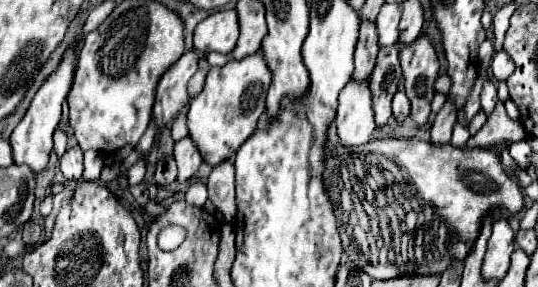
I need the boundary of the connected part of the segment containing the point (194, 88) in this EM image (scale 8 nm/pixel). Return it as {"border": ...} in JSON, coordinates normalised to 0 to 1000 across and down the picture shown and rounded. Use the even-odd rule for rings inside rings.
{"border":[[[370,244],[370,251],[355,272],[355,286],[351,286],[351,334],[355,334],[355,341],[362,341],[362,334],[377,314],[381,265],[385,265],[385,244]]]}

